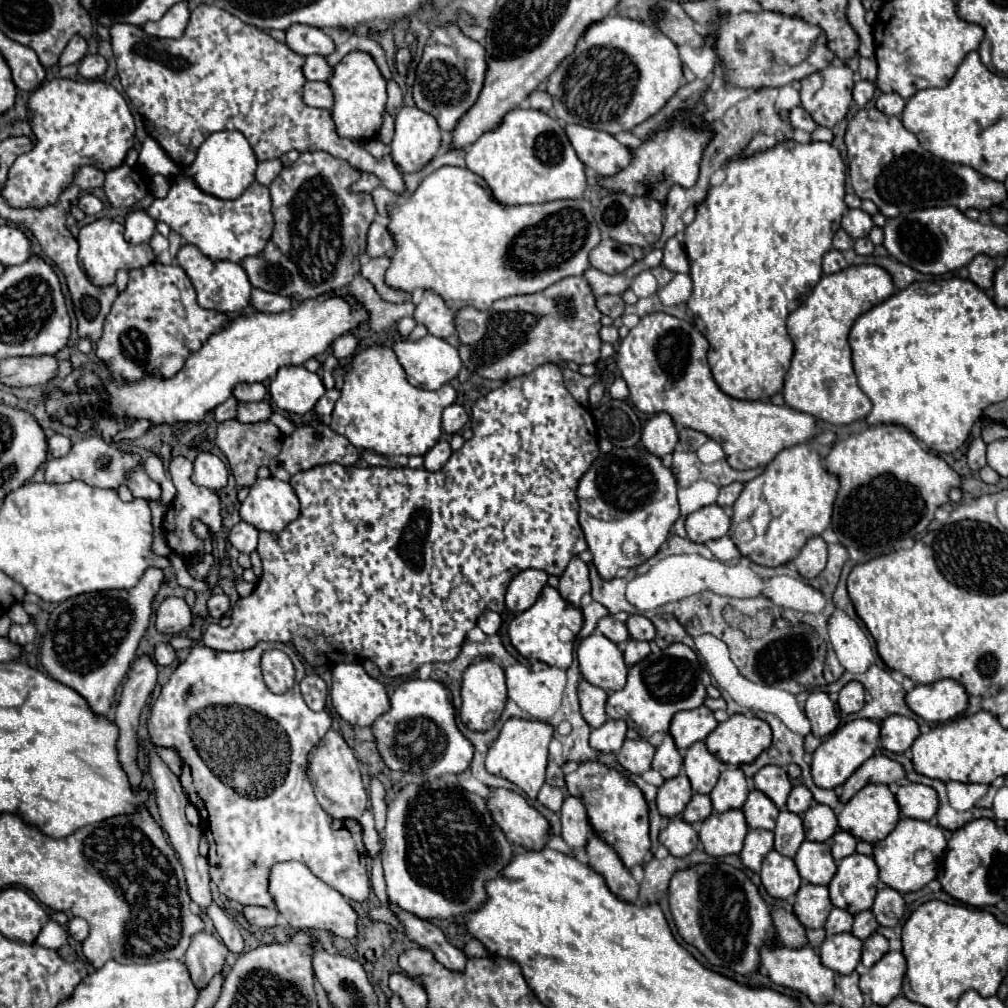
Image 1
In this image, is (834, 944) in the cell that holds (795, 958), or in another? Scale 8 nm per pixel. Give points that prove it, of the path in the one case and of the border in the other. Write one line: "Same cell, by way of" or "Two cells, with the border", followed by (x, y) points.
Two cells, with the border (818, 951), (820, 954), (821, 961), (823, 962), (823, 965), (826, 965), (827, 967), (829, 967), (829, 969), (832, 969), (836, 973)

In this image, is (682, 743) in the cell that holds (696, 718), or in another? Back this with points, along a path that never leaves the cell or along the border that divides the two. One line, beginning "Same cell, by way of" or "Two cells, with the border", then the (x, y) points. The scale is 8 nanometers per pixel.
Same cell, by way of (690, 731)

